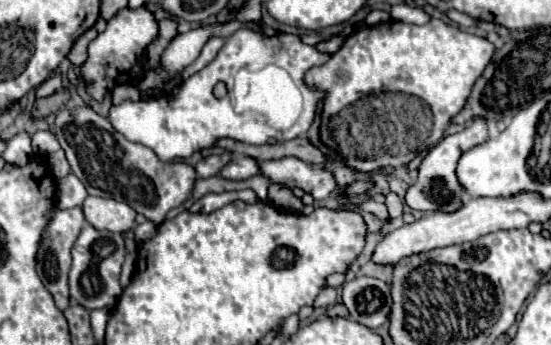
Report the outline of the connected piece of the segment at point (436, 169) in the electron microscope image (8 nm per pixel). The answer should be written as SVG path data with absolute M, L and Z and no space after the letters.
M474 120L472 126L464 128L462 132L442 138L422 160L418 168L418 178L406 192L406 204L412 210L420 210L420 212L456 212L464 204L464 196L466 196L466 190L456 176L456 164L464 152L484 144L486 140L488 140L488 130L484 120Z

